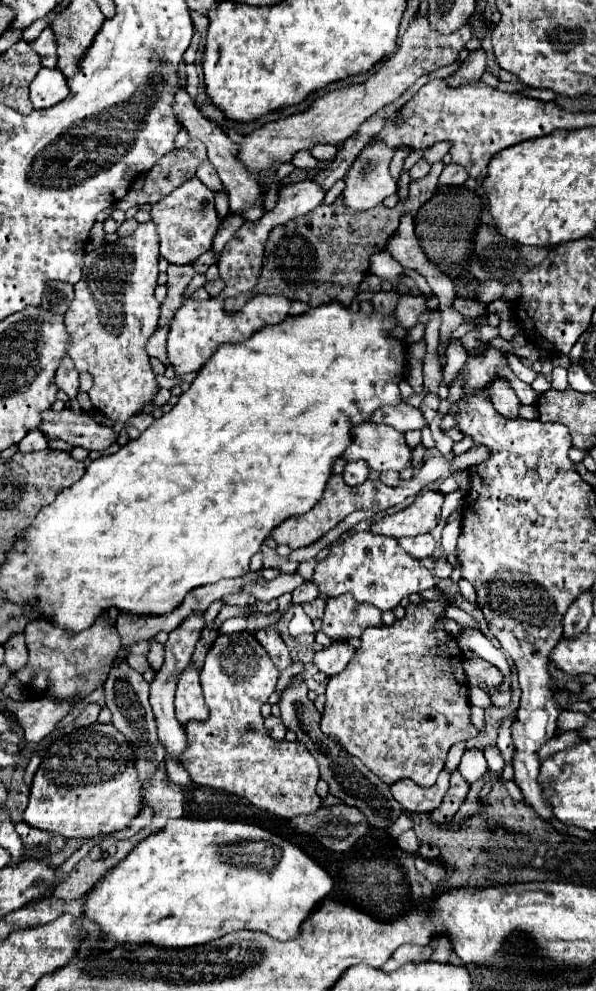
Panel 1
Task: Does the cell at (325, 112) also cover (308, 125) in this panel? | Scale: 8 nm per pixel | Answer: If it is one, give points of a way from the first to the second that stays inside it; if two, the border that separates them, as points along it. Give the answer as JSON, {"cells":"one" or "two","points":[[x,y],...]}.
{"cells":"one","points":[[313,125]]}

